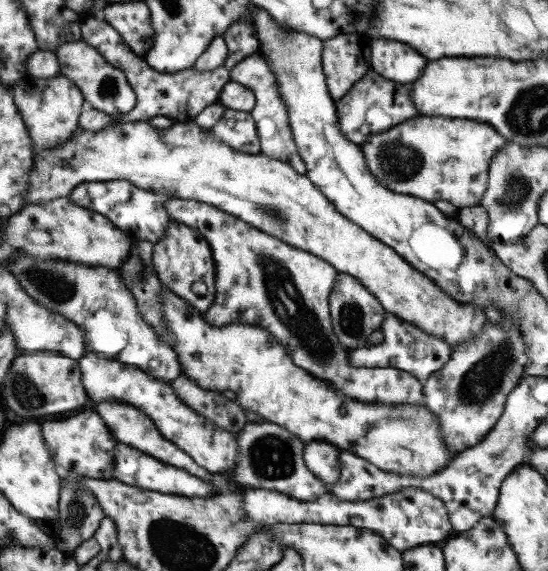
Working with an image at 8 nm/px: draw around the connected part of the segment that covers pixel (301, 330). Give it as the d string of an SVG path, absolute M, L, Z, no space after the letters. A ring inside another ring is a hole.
M168 198L164 202L165 213L170 221L183 223L206 240L214 262L214 297L208 309L203 313L206 323L220 327L240 323L258 326L273 335L284 347L296 367L301 367L316 379L327 381L342 395L362 403L387 403L388 405L422 405L422 382L411 373L393 367L358 367L349 362L350 351L333 334L328 296L332 291L337 271L323 259L298 250L268 235L241 219L220 211L208 203L193 199Z

